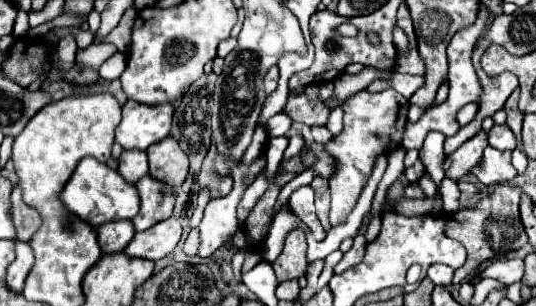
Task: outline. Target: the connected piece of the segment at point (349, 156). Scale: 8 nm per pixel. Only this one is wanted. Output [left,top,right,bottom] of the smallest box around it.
[326,89,408,225]

